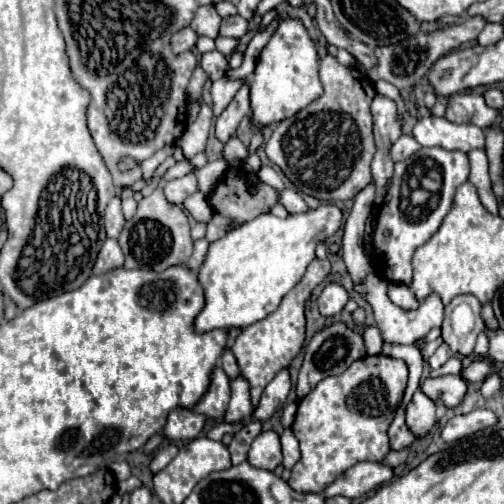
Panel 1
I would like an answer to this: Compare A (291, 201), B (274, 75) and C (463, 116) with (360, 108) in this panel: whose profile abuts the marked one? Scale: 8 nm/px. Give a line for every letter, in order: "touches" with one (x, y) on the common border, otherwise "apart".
A: touches (295, 189)
B: touches (308, 103)
C: apart

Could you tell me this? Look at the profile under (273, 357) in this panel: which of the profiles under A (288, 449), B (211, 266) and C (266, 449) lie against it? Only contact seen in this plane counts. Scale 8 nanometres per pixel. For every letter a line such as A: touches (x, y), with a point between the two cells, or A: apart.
A: apart
B: touches (282, 297)
C: apart

